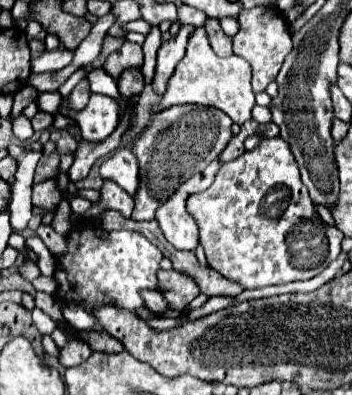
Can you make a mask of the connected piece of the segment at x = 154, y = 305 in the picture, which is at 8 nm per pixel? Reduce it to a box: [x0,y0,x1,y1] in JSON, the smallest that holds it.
[145,293,167,313]

